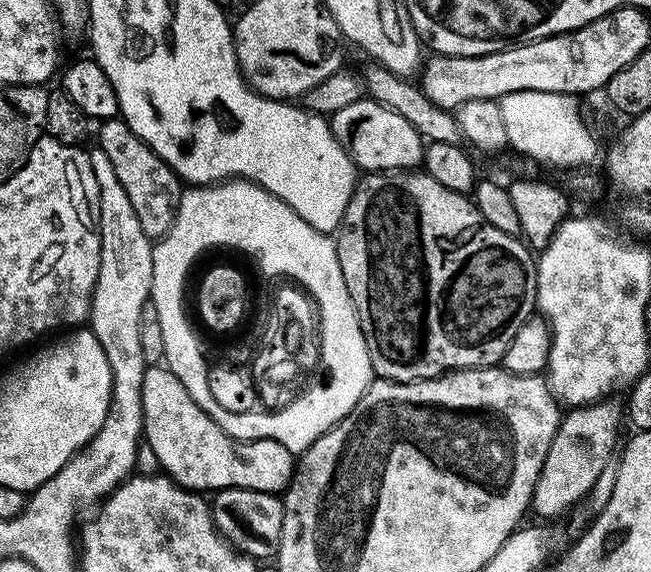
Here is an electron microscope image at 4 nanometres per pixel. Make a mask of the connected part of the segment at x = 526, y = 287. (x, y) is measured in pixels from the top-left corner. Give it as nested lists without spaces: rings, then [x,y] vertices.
[[[425,170],[369,172],[361,175],[356,181],[344,217],[339,222],[334,243],[346,290],[354,302],[360,329],[366,338],[372,370],[379,379],[392,380],[395,384],[410,384],[413,380],[435,380],[437,376],[458,372],[462,368],[490,368],[499,365],[510,342],[514,342],[514,334],[522,330],[527,320],[533,319],[536,308],[536,260],[528,245],[523,239],[502,234],[502,230],[494,230],[494,226],[482,218],[475,203],[467,195],[442,186]]]

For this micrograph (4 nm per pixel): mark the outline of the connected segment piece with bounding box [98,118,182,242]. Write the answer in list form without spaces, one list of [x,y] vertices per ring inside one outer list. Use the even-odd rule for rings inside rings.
[[[122,118],[106,120],[99,125],[100,140],[98,146],[110,158],[114,166],[114,174],[118,174],[118,182],[122,182],[122,190],[134,206],[134,214],[138,214],[138,222],[142,230],[153,242],[160,242],[167,237],[172,229],[172,223],[176,217],[176,211],[180,205],[182,195],[182,181],[176,175],[176,171],[167,164]]]

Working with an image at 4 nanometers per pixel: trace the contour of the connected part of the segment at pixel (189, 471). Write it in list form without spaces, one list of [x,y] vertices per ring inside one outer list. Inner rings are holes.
[[[167,366],[145,367],[142,378],[143,439],[163,471],[191,492],[215,494],[225,488],[283,493],[296,472],[297,457],[277,440],[235,440],[194,398]]]

